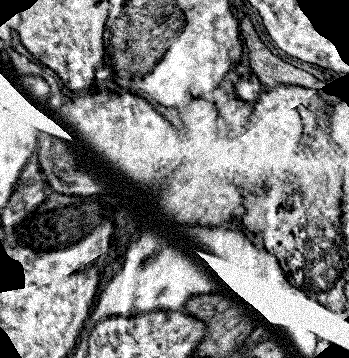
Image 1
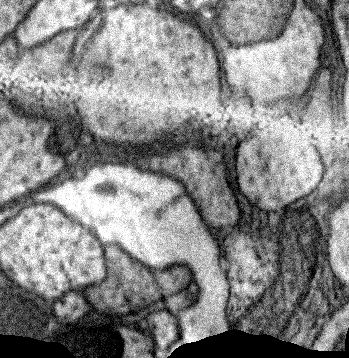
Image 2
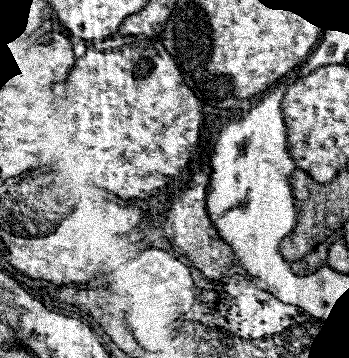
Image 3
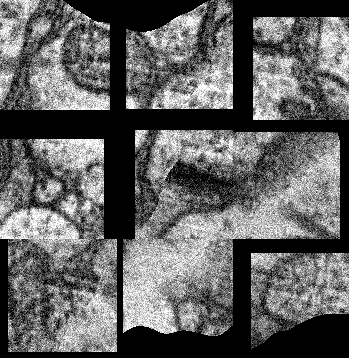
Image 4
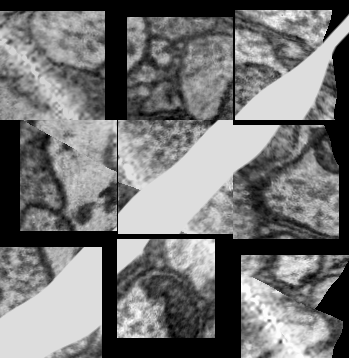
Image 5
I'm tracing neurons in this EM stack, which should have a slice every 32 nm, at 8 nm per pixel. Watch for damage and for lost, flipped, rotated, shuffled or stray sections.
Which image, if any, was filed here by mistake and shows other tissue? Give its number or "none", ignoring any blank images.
none

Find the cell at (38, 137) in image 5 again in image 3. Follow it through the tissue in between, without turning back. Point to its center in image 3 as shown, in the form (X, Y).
(315, 201)

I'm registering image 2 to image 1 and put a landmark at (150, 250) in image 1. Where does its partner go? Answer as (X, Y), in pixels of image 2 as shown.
(107, 183)

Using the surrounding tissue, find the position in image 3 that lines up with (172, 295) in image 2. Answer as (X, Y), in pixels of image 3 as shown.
(310, 251)

